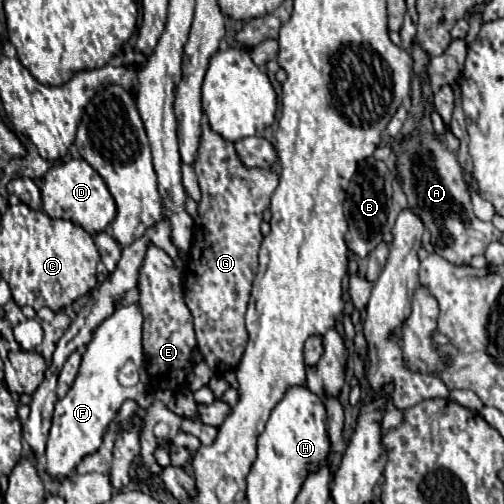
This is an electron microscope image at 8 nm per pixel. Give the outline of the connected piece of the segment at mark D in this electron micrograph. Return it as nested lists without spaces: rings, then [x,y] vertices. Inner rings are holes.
[[[70,159],[52,165],[42,179],[42,205],[52,219],[70,219],[88,233],[100,233],[116,215],[116,203],[102,177],[84,161]]]

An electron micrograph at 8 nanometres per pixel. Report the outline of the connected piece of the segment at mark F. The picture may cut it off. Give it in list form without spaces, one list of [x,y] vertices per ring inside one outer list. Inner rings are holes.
[[[118,299],[114,303],[114,313],[104,319],[96,329],[82,353],[82,363],[78,375],[66,393],[54,407],[52,427],[46,441],[46,471],[54,479],[62,479],[74,473],[80,459],[96,451],[102,443],[102,435],[116,417],[116,411],[126,399],[134,399],[142,409],[154,403],[154,391],[148,385],[146,355],[142,347],[142,313],[136,303],[126,303]],[[132,361],[140,371],[140,381],[134,387],[122,387],[118,383],[118,371]]]

